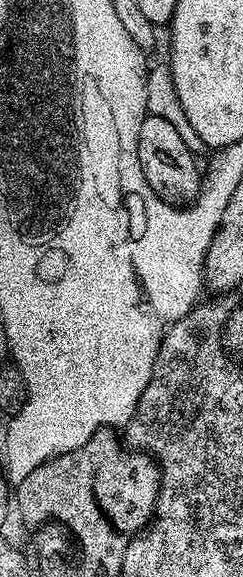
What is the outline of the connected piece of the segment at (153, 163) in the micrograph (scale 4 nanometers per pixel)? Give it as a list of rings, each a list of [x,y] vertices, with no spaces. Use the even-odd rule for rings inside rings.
[[[148,113],[141,124],[135,151],[149,188],[153,188],[153,192],[162,202],[182,208],[195,201],[201,189],[201,170],[199,174],[198,168],[195,167],[196,155],[185,146],[185,141],[181,140],[180,133],[173,124]]]

